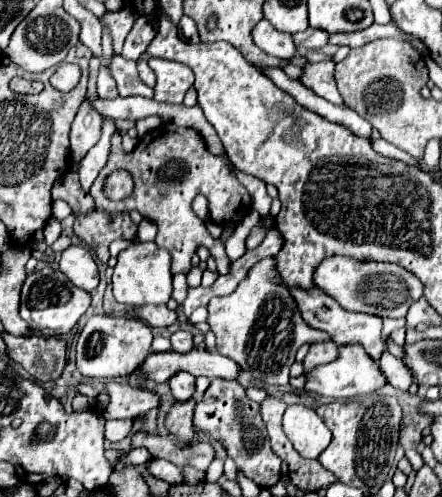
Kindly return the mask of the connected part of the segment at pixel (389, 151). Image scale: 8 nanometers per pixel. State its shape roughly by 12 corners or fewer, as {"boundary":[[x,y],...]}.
{"boundary":[[382,138],[372,140],[382,156],[418,168],[418,160]]}

